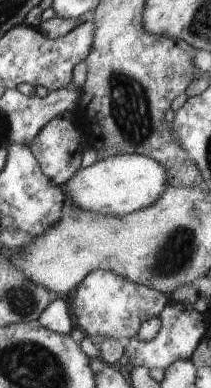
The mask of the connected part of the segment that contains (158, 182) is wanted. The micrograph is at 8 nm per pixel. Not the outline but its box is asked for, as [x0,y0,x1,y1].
[63,154,169,216]

